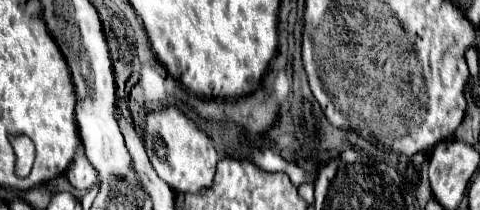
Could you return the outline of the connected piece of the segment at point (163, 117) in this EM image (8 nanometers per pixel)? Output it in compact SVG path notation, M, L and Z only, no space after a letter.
M170 105L166 109L148 113L144 141L146 141L146 151L148 151L154 171L174 191L200 193L202 189L206 189L212 183L216 163L220 159L218 151L214 147L214 141L202 129L198 129L198 125L192 119L188 119L178 107Z

